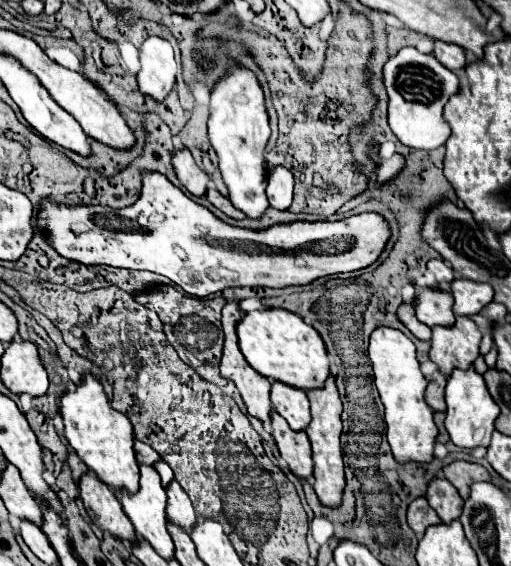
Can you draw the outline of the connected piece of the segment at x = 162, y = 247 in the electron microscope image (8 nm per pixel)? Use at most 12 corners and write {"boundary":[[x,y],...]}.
{"boundary":[[160,172],[114,210],[42,200],[82,264],[150,270],[206,298],[370,266],[378,214],[222,222]]}

